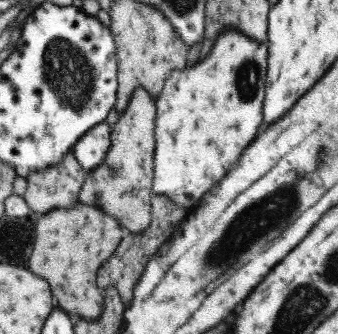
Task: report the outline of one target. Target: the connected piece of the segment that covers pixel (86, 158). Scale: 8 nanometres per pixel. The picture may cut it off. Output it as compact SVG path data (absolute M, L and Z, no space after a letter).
M107 121L99 122L85 131L72 145L74 158L87 173L103 161L110 146L110 130Z

